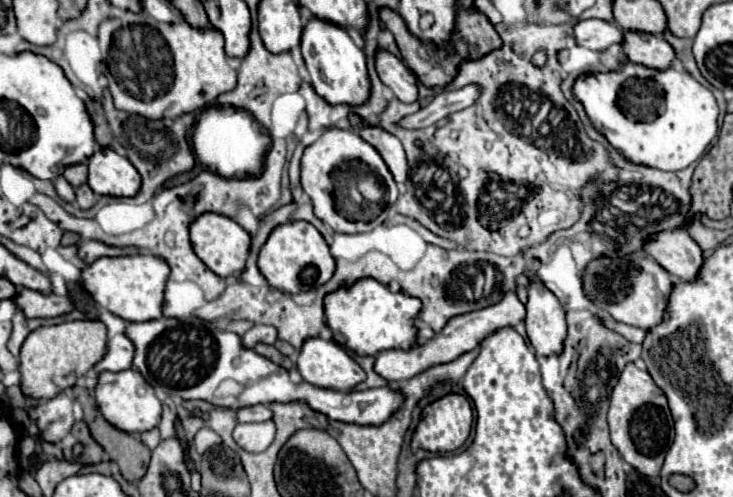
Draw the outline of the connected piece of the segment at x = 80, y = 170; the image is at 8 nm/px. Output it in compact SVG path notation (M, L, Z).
M71 164L69 168L65 168L63 176L71 186L81 186L87 182L87 164Z

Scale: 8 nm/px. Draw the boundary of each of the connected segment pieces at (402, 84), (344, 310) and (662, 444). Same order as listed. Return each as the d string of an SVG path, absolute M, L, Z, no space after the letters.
M379 48L375 54L375 68L385 86L391 88L391 92L401 102L415 102L417 100L417 78L415 74L393 56L389 50Z
M359 278L351 286L339 286L323 298L325 320L333 340L359 356L375 356L383 350L411 348L415 344L415 318L421 300L405 292L389 292L389 288L373 278Z
M635 364L625 366L611 392L611 406L607 420L609 420L611 442L619 450L623 460L643 476L659 476L665 454L675 434L667 398L651 380L649 372L639 370Z

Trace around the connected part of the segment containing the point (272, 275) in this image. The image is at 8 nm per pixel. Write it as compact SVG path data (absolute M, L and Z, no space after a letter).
M293 220L273 228L273 232L269 234L267 242L259 252L257 266L273 288L281 288L285 292L295 294L295 292L307 292L319 284L325 284L333 276L335 260L329 254L327 242L323 240L323 236L315 226L311 226L309 222Z

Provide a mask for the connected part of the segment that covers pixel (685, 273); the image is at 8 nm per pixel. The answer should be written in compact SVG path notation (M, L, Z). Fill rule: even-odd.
M665 230L645 240L643 252L657 260L667 272L681 280L695 280L701 268L701 248L689 238L687 230Z

